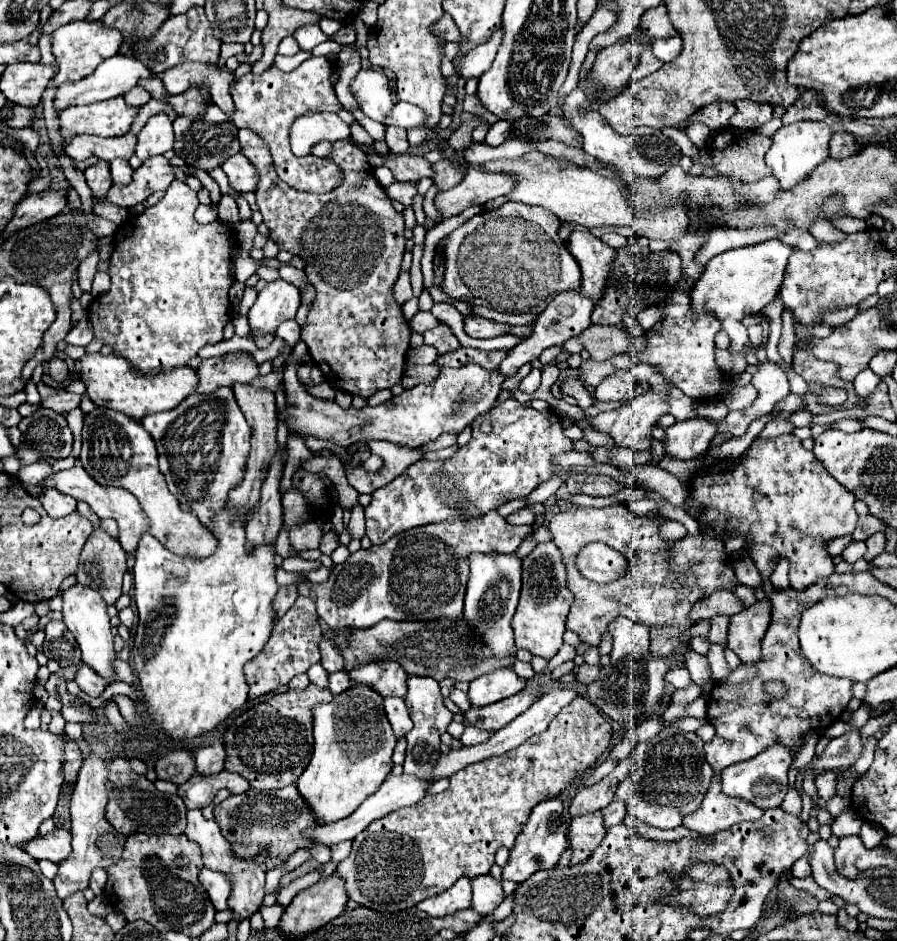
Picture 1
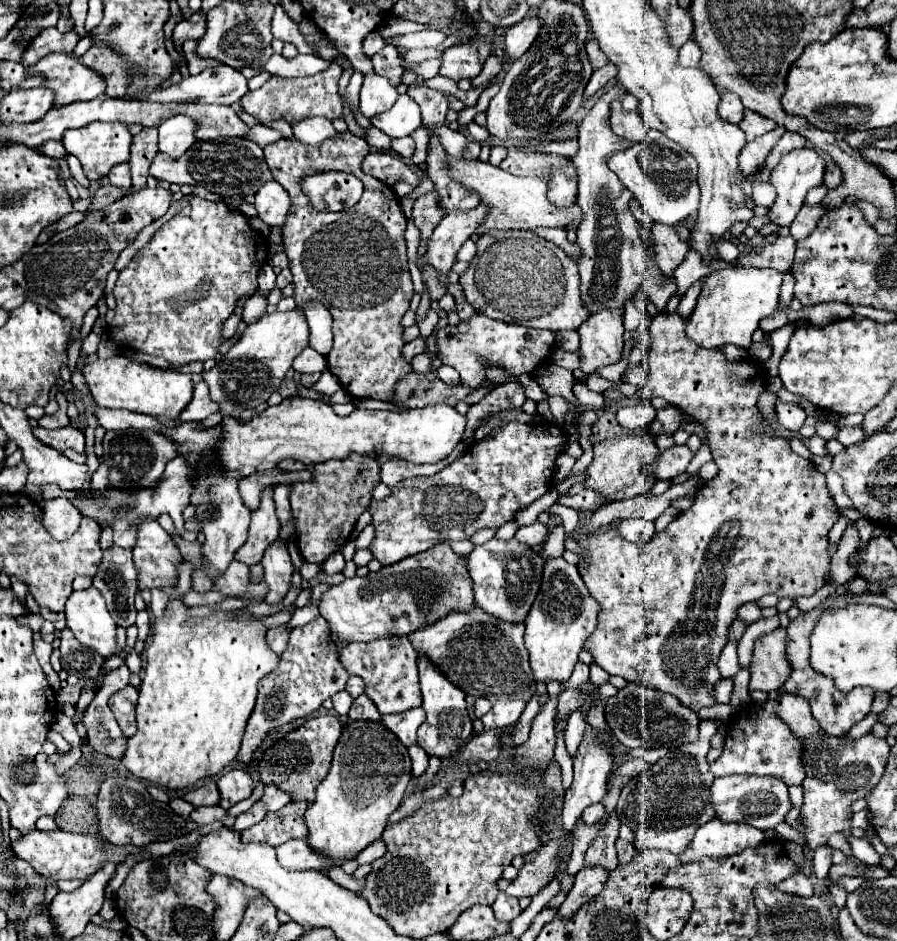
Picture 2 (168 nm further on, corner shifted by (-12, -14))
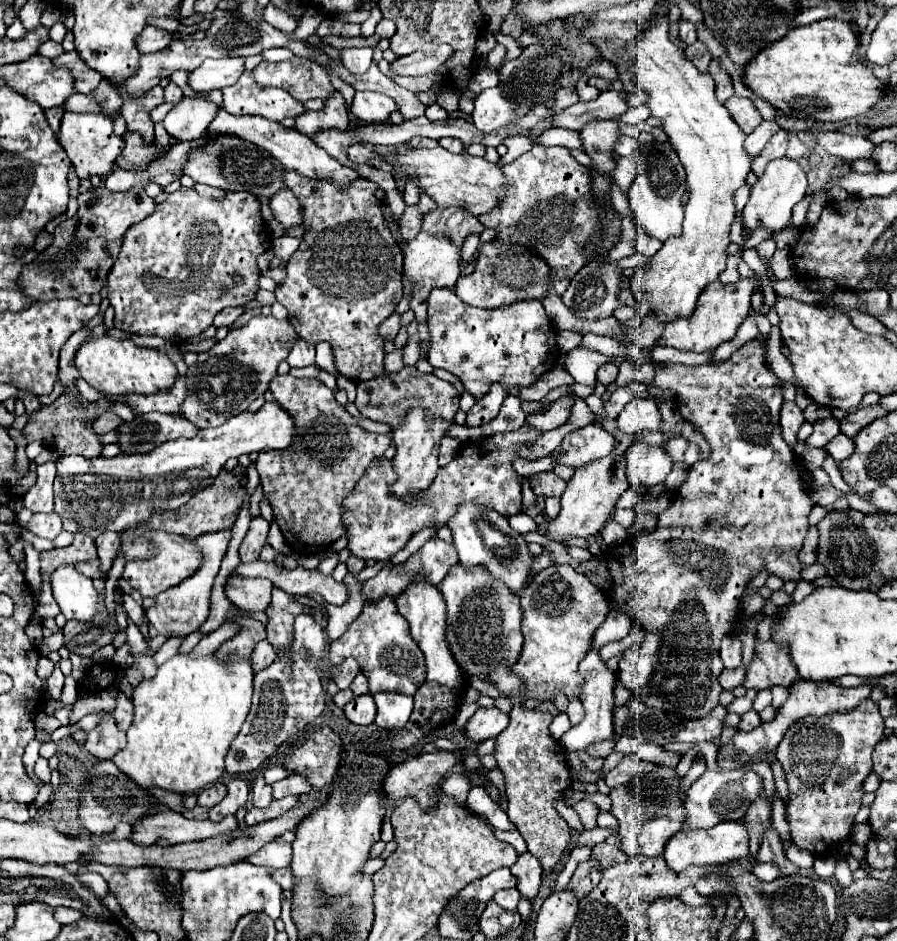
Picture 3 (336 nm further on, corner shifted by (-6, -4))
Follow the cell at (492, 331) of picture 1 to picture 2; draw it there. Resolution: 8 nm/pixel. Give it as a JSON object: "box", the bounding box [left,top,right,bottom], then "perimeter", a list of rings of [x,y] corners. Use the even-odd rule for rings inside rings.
{"box":[437,315,555,387],"perimeter":[[[473,315],[473,319],[459,323],[455,327],[445,327],[439,329],[437,345],[439,345],[439,355],[443,365],[451,365],[459,371],[461,381],[469,387],[477,387],[477,383],[487,381],[483,373],[483,359],[493,361],[495,365],[503,367],[505,371],[511,371],[513,375],[521,373],[531,373],[539,365],[545,365],[549,361],[549,351],[555,349],[555,333],[545,331],[545,329],[531,329],[531,327],[521,327],[521,325],[511,325],[511,323],[501,323],[493,321],[483,315]]]}

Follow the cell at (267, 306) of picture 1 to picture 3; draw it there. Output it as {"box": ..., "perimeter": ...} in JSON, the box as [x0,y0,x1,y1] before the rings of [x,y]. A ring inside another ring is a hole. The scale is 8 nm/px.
{"box":[181,315,297,429],"perimeter":[[[257,315],[245,327],[229,331],[229,335],[207,353],[199,353],[197,363],[189,367],[185,375],[189,393],[181,405],[181,415],[205,429],[217,427],[229,417],[247,411],[249,403],[269,389],[269,381],[277,375],[277,365],[287,357],[297,339],[291,323],[287,319],[279,321],[273,315]]]}

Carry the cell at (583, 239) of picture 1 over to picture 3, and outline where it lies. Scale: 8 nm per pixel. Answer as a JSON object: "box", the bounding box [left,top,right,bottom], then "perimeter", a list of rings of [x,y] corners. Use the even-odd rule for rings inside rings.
{"box":[597,363,617,387],"perimeter":[[[605,363],[605,365],[601,365],[599,367],[599,373],[597,373],[597,383],[601,383],[601,385],[605,385],[605,387],[609,387],[613,381],[617,379],[617,367],[615,367],[615,363]]]}

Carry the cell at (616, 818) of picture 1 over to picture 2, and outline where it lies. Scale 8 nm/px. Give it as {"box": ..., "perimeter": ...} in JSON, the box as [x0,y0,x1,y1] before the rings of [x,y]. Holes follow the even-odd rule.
{"box":[615,839,635,865],"perimeter":[[[617,839],[615,847],[617,847],[617,857],[619,857],[619,863],[621,863],[621,865],[623,865],[623,863],[629,863],[629,859],[633,859],[635,847],[633,847],[631,843],[627,843],[627,841],[623,841],[623,839]]]}

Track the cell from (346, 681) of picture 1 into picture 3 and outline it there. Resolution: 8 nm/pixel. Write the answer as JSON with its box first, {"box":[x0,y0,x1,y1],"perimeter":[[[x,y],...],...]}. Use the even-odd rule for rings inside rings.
{"box":[345,695,375,725],"perimeter":[[[359,695],[345,705],[345,715],[355,725],[371,725],[375,719],[375,701],[371,695]]]}

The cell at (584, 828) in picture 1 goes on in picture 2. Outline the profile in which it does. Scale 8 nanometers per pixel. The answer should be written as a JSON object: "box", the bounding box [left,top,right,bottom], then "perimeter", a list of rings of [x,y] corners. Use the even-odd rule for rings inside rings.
{"box":[559,865,609,917],"perimeter":[[[585,865],[577,873],[573,889],[567,893],[567,899],[559,907],[559,915],[569,917],[569,915],[573,915],[573,911],[577,911],[577,907],[581,903],[585,903],[585,899],[595,897],[603,889],[603,885],[607,881],[607,875],[609,875],[609,871],[605,871],[605,867]]]}

